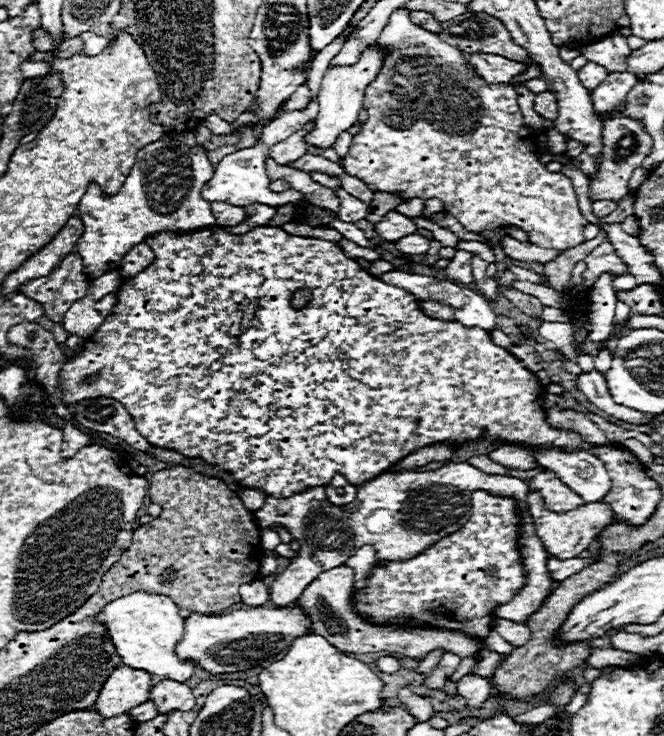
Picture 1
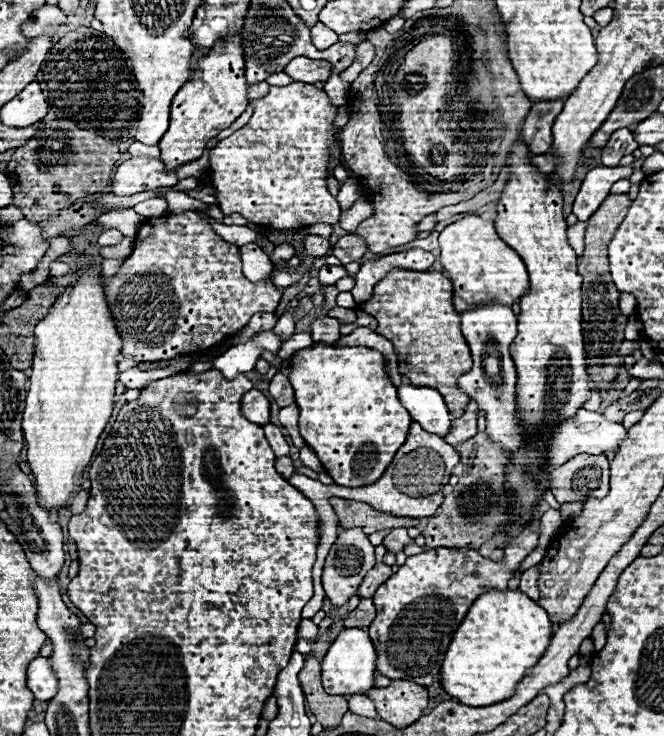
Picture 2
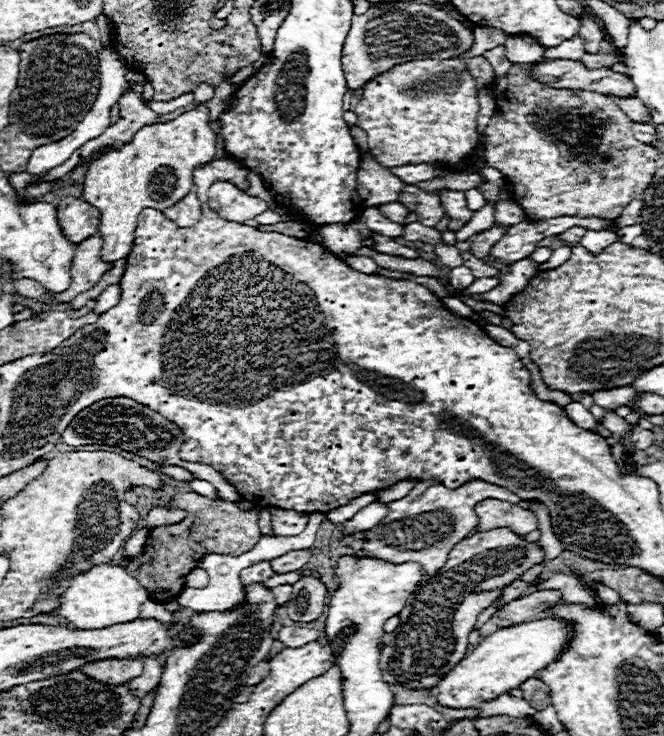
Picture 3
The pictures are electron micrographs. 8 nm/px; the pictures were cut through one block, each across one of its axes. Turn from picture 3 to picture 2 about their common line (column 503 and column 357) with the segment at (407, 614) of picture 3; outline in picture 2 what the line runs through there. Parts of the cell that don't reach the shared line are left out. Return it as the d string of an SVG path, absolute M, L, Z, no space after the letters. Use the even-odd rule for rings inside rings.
M362 528L344 530L338 536L338 540L334 542L334 546L326 558L326 566L324 566L324 574L322 574L326 598L330 598L332 604L338 608L348 604L348 600L358 592L366 572L372 568L374 568L374 546L370 544L368 536L362 532Z

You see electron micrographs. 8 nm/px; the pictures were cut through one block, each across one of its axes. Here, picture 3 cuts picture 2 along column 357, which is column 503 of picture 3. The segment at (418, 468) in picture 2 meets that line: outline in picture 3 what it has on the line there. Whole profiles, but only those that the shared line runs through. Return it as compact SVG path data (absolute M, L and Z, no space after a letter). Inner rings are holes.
M422 480L410 490L408 496L386 504L388 506L386 518L362 534L364 538L362 552L368 558L386 560L392 564L418 562L424 574L434 576L436 570L440 570L442 564L446 562L446 556L452 550L452 546L466 538L476 528L474 506L486 498L496 500L500 498L508 502L520 500L514 492L496 484L488 484L484 480L468 482L454 490L448 490L444 484L436 480Z

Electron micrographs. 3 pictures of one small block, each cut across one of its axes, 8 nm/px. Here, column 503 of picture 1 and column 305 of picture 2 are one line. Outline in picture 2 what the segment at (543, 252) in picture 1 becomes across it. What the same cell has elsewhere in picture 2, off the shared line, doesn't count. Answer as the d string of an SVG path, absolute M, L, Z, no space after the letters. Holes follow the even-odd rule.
M310 234L310 236L304 238L304 250L306 250L310 256L316 256L316 258L326 256L330 248L332 248L332 244L330 244L330 240L324 238L324 236Z

